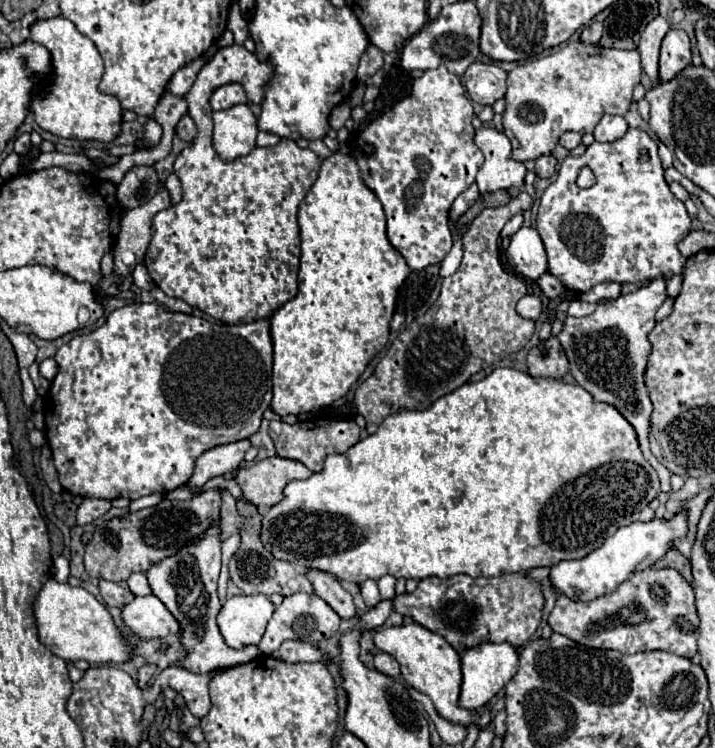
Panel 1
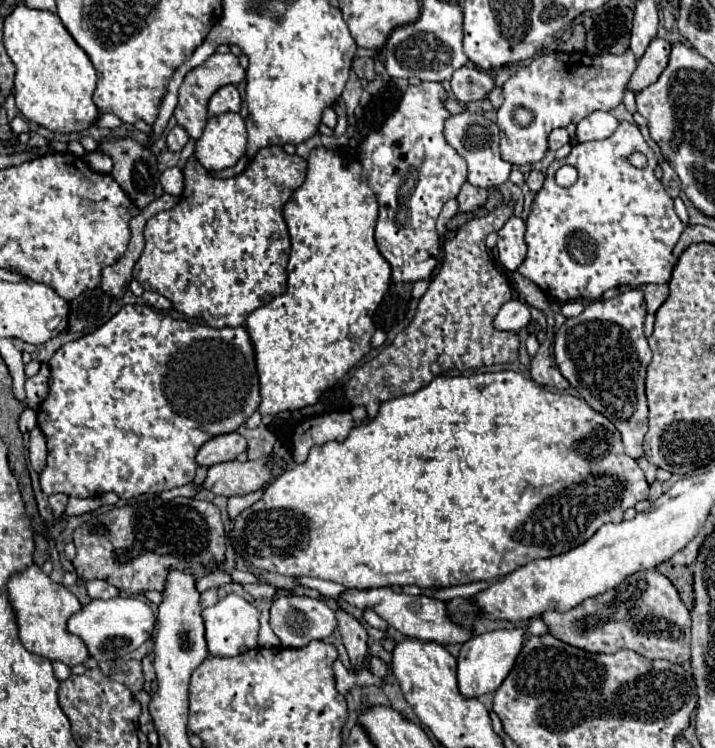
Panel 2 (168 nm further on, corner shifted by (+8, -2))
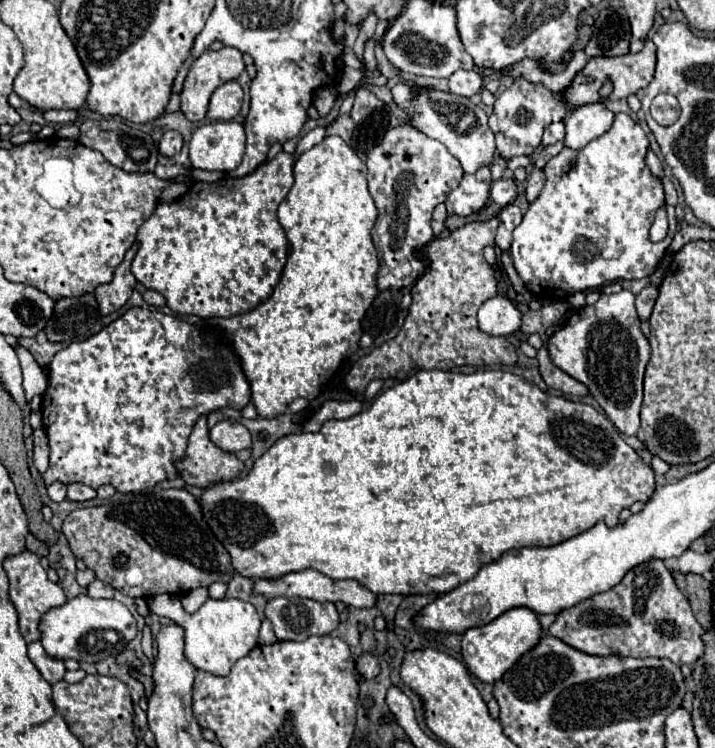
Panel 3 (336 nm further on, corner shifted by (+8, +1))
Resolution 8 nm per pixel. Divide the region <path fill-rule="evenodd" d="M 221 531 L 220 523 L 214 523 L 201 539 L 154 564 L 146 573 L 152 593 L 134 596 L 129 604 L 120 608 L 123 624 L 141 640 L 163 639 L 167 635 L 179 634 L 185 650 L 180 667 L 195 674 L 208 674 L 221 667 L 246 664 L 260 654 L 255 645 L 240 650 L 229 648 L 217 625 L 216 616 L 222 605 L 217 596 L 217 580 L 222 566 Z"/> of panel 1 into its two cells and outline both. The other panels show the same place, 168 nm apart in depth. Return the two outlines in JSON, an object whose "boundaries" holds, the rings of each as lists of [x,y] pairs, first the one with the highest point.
{"boundaries":[[[[220,523],[212,524],[201,539],[182,548],[172,557],[154,564],[146,573],[152,594],[165,604],[180,626],[180,642],[185,650],[180,667],[195,674],[208,674],[221,667],[246,664],[260,654],[255,645],[240,650],[229,648],[217,625],[216,616],[222,605],[217,596],[217,580],[222,566],[221,531]]],[[[152,593],[148,596],[134,596],[129,604],[121,606],[120,609],[123,624],[141,640],[163,639],[167,635],[180,633],[180,626],[176,618],[167,610],[165,604]]]]}

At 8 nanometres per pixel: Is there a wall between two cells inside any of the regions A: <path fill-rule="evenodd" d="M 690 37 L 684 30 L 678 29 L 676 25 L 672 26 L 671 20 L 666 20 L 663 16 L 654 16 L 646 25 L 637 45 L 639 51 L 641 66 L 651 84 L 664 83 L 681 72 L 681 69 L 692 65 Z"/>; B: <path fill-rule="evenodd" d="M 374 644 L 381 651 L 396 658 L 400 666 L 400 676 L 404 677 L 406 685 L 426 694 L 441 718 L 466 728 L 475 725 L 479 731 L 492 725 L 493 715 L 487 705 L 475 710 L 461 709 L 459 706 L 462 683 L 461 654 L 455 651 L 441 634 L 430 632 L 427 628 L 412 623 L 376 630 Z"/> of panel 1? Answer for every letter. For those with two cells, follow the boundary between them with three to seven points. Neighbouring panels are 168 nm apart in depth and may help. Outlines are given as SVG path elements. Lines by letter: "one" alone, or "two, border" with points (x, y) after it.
A: two, border (671, 25), (662, 38), (659, 47), (657, 79), (660, 82)
B: one

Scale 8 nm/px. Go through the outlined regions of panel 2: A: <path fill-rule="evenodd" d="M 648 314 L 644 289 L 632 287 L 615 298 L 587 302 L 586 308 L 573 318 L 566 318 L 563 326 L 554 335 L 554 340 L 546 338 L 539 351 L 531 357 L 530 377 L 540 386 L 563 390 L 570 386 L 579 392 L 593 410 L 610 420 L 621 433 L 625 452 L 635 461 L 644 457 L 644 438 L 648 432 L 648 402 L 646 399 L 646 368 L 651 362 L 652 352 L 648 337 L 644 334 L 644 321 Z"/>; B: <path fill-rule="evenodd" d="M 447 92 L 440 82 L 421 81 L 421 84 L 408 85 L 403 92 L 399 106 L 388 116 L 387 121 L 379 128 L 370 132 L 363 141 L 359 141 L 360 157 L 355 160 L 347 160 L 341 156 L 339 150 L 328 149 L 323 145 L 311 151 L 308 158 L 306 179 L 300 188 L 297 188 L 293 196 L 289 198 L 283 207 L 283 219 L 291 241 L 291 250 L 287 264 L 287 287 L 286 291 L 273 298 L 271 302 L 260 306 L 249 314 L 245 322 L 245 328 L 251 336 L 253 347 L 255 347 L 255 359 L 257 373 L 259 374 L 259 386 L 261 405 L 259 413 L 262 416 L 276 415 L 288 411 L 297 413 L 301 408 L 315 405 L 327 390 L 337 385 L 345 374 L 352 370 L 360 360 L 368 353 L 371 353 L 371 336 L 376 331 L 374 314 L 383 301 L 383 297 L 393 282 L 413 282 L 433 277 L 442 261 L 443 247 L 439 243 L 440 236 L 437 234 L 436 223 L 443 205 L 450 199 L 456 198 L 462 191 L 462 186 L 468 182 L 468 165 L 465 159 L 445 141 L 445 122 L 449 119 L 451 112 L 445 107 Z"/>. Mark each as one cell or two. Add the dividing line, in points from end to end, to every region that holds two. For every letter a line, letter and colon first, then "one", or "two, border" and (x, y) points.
A: two, border (554, 340), (552, 345), (553, 359), (556, 367), (570, 385)
B: two, border (359, 159), (367, 185), (377, 202), (373, 237), (378, 251), (390, 265), (393, 281)

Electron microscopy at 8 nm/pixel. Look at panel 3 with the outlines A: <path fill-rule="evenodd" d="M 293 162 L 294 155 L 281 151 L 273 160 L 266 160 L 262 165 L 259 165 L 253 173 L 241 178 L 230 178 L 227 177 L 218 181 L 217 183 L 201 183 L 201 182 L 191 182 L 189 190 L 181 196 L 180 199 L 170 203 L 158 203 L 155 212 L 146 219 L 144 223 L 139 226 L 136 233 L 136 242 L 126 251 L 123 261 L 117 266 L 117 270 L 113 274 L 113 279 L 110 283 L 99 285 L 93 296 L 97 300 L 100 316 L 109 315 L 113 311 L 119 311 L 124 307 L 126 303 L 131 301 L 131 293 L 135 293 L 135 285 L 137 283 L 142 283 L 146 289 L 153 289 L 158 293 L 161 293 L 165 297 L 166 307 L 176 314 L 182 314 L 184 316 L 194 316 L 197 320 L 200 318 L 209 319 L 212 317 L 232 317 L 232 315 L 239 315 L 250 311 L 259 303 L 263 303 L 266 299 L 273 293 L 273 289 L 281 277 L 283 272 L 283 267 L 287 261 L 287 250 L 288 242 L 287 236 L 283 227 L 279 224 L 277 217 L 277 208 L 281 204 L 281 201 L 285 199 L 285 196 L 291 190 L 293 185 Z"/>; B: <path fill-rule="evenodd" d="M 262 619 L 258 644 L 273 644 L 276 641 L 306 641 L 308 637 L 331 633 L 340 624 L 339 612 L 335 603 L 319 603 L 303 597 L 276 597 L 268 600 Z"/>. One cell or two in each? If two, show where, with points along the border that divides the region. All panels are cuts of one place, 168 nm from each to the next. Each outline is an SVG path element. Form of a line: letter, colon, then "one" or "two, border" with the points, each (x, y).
A: two, border (136, 242), (138, 247), (129, 268), (138, 282)
B: two, border (264, 618), (271, 624), (273, 634), (278, 640)

